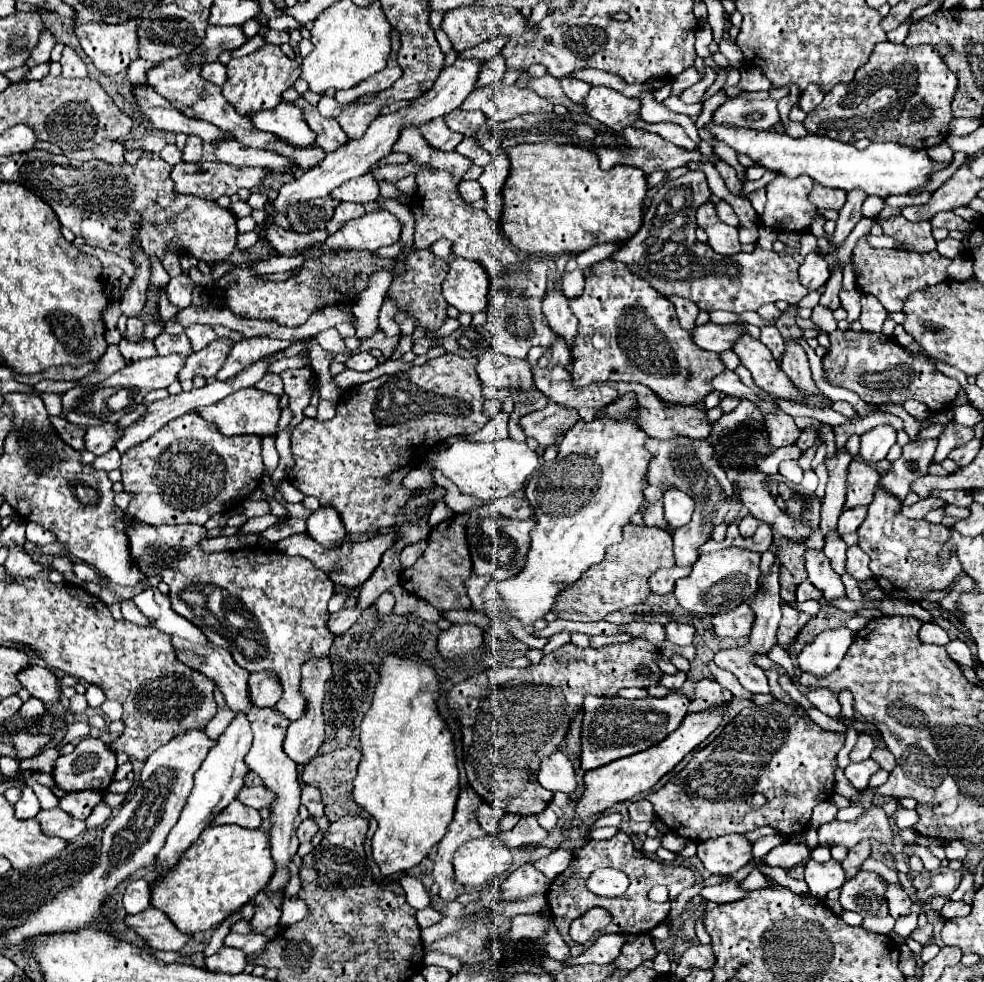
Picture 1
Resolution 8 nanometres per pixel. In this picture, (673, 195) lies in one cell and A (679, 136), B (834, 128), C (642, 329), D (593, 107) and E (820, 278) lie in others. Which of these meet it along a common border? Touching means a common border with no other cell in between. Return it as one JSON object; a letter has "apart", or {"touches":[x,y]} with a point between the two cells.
{"A":"apart","B":"apart","C":{"touches":[640,276]},"D":"apart","E":{"touches":[800,281]}}

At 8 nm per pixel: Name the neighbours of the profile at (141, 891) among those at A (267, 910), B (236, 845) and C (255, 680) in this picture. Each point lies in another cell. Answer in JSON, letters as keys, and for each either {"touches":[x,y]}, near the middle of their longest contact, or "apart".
{"A":"apart","B":{"touches":[150,894]},"C":"apart"}

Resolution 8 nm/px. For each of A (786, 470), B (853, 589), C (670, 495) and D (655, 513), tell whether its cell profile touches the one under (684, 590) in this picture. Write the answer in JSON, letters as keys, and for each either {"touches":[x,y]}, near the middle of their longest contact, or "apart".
{"A":"apart","B":"apart","C":"apart","D":"apart"}

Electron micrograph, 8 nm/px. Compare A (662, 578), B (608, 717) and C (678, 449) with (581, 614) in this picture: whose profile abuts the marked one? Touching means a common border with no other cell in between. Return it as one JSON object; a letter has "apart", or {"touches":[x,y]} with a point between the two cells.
{"A":{"touches":[655,572]},"B":"apart","C":{"touches":[673,548]}}

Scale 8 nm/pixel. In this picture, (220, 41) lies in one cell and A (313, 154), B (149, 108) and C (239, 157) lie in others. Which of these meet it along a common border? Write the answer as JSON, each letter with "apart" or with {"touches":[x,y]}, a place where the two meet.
{"A":{"touches":[194,62]},"B":"apart","C":"apart"}

